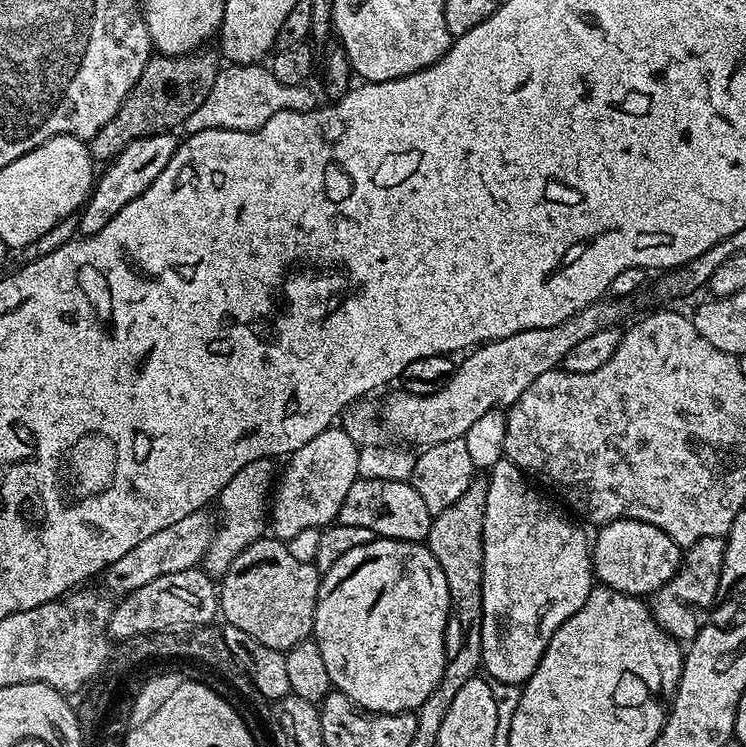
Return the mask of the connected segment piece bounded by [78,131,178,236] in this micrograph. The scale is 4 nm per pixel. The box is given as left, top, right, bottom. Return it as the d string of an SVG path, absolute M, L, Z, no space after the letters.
M171 131L158 132L153 136L140 137L130 142L103 169L105 172L101 176L99 173L98 183L93 187L92 195L88 197L87 204L84 205L78 216L80 236L98 234L98 230L102 230L102 226L106 226L106 222L110 222L110 218L114 218L114 214L122 210L122 206L134 202L134 198L141 196L150 186L150 182L154 182L154 178L158 178L158 174L166 170L166 162L174 158L178 143L177 137L174 138L172 135Z

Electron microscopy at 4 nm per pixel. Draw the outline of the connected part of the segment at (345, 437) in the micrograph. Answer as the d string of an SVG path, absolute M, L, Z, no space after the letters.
M333 426L322 430L315 438L310 438L306 446L287 457L284 477L279 477L274 488L274 495L270 500L270 532L277 540L292 542L295 536L308 532L311 528L323 529L337 519L342 510L342 502L346 502L346 494L350 486L358 479L358 454L360 448L351 440L350 435L341 426Z

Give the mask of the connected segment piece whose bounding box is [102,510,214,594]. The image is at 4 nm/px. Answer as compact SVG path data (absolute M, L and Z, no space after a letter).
M204 510L186 514L186 518L166 526L166 530L158 530L158 534L150 534L150 538L138 542L134 550L129 550L123 558L118 558L118 562L104 569L102 581L109 588L107 591L127 594L138 590L138 586L146 586L146 582L154 582L154 578L162 578L162 574L178 574L178 570L197 567L203 561L214 535L214 523L208 514Z

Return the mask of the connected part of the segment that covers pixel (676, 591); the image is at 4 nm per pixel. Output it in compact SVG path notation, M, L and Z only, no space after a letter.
M725 537L702 538L694 542L683 553L680 569L658 591L650 597L650 607L654 622L668 636L675 640L690 642L696 637L696 633L709 623L708 611L713 611L717 601L718 582L722 574L722 562L724 561Z

